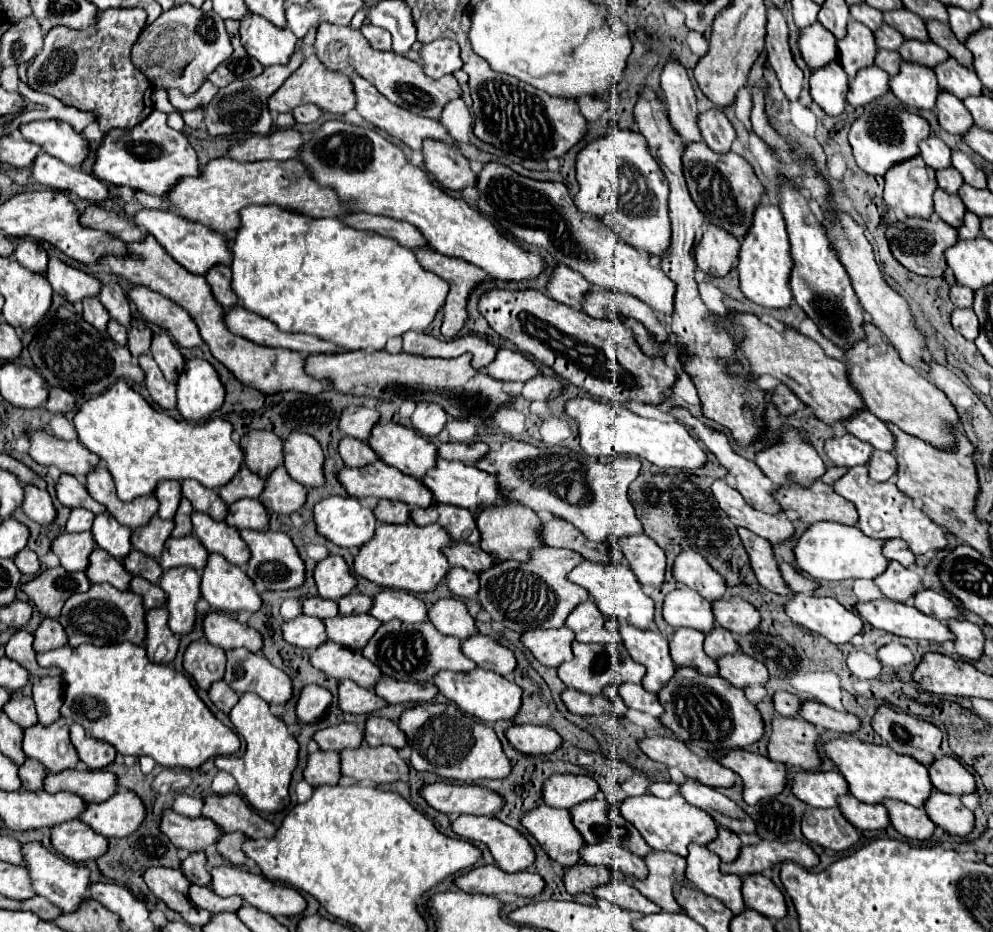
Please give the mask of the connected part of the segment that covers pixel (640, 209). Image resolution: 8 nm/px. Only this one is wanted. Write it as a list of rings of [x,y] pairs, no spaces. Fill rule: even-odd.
[[[611,132],[603,138],[589,142],[577,156],[577,182],[579,182],[579,192],[573,196],[573,202],[579,208],[579,212],[595,214],[611,230],[615,230],[615,234],[619,234],[623,242],[633,244],[633,248],[643,248],[647,254],[657,258],[667,256],[671,244],[671,222],[667,208],[669,186],[663,184],[665,176],[659,164],[649,154],[647,142],[639,132]]]

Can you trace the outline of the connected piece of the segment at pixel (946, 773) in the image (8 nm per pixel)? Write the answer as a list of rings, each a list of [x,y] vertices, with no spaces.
[[[941,756],[933,760],[929,766],[929,778],[933,788],[945,794],[963,796],[975,790],[975,778],[953,756]]]

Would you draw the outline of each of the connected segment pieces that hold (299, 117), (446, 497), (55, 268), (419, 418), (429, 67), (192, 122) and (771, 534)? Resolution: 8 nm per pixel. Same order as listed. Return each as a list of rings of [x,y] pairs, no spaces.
[[[301,104],[299,108],[293,108],[293,118],[301,124],[309,124],[309,122],[315,122],[319,116],[321,116],[321,110],[315,106],[315,104]]]
[[[439,458],[435,468],[431,468],[421,478],[421,482],[423,482],[423,486],[427,486],[427,490],[431,490],[435,502],[453,504],[459,508],[467,508],[471,512],[475,512],[479,506],[497,506],[497,504],[503,504],[509,500],[499,494],[495,476],[487,476],[487,472],[481,472],[475,466],[467,466],[463,462],[449,462],[449,460]]]
[[[49,258],[45,278],[51,282],[53,290],[69,302],[79,302],[85,296],[97,296],[101,290],[101,282],[95,276],[71,268],[59,258]]]
[[[419,402],[415,412],[411,414],[411,422],[413,422],[413,428],[419,430],[419,434],[437,436],[445,428],[447,412],[443,412],[443,408],[439,408],[437,404]]]
[[[441,38],[441,40],[433,40],[431,44],[425,44],[419,56],[423,62],[423,72],[431,78],[453,74],[463,66],[459,58],[459,44],[451,38]]]
[[[197,108],[195,110],[189,110],[189,112],[183,112],[181,116],[185,120],[185,126],[191,128],[191,130],[197,130],[199,124],[203,122],[203,114],[197,114]]]
[[[715,480],[711,488],[713,488],[713,494],[715,494],[721,510],[733,520],[735,526],[755,532],[757,536],[769,540],[773,546],[783,544],[785,540],[789,540],[795,534],[795,528],[787,520],[785,512],[779,512],[773,516],[773,514],[765,514],[761,510],[751,508],[743,500],[743,496],[723,480]]]

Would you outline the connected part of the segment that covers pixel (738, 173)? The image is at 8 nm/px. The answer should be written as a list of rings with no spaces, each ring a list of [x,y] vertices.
[[[695,142],[685,146],[683,172],[691,198],[703,212],[705,220],[731,232],[739,240],[741,236],[747,236],[747,228],[751,228],[751,216],[765,194],[765,186],[755,176],[755,172],[751,184],[751,164],[733,152],[717,154],[705,142]]]

